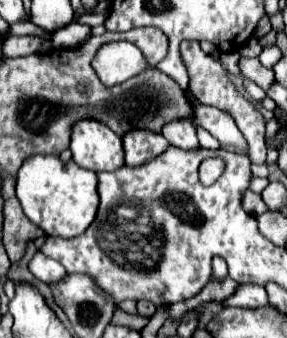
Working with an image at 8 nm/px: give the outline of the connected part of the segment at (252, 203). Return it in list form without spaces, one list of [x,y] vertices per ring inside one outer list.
[[[245,190],[245,192],[243,192],[241,204],[243,204],[243,208],[245,208],[251,216],[259,216],[259,214],[263,214],[263,212],[267,210],[267,206],[263,204],[263,200],[261,200],[259,196],[255,198],[255,192],[251,192],[251,190]]]

